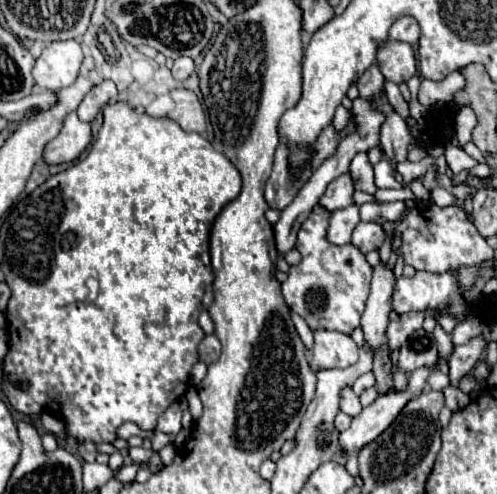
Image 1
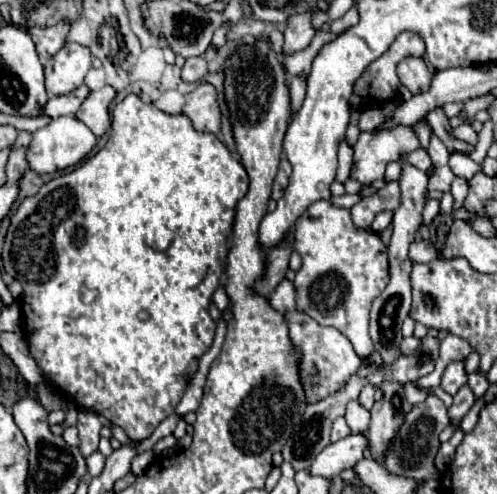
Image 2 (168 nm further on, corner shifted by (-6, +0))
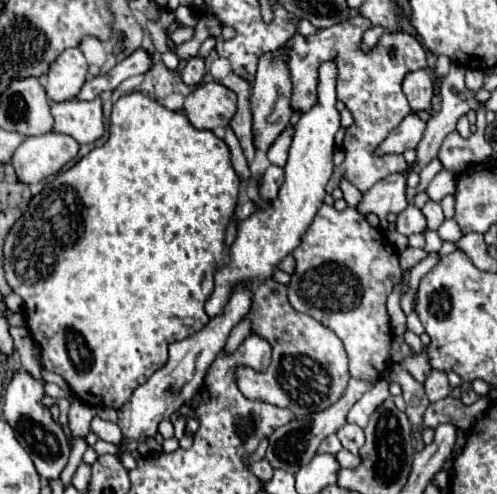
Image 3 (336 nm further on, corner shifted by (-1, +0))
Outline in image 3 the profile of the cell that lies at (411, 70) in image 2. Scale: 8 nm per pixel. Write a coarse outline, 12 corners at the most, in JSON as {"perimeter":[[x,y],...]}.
{"perimeter":[[427,70],[403,80],[413,112],[431,112],[433,80]]}

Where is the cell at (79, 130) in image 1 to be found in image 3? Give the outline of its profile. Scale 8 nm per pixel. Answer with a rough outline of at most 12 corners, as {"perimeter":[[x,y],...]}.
{"perimeter":[[67,134],[21,142],[13,168],[33,184],[57,174],[79,152]]}

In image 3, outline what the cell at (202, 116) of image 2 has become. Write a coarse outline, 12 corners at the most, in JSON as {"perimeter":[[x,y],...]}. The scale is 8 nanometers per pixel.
{"perimeter":[[219,82],[199,84],[183,112],[199,130],[227,126],[237,96]]}

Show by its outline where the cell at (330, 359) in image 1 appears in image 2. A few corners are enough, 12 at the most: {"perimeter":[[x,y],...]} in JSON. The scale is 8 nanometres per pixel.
{"perimeter":[[286,312],[308,404],[340,390],[362,360],[350,340]]}

